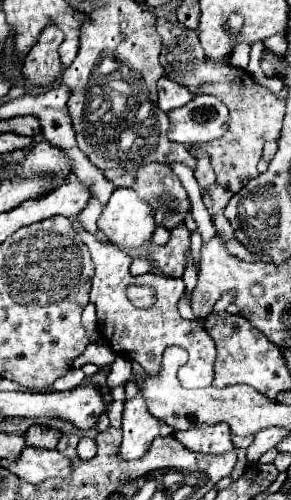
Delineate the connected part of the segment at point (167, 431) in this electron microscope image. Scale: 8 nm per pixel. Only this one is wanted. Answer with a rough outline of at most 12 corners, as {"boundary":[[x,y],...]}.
{"boundary":[[142,395],[126,401],[120,457],[146,455],[174,429],[150,415]]}

